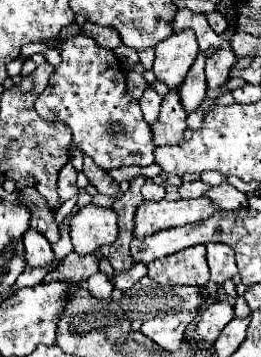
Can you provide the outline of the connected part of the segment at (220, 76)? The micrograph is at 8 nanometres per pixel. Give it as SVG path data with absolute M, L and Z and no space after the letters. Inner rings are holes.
M221 48L215 54L211 54L207 58L207 66L205 66L207 86L209 88L217 88L217 86L225 84L233 64L235 64L235 52L229 50L229 48Z

